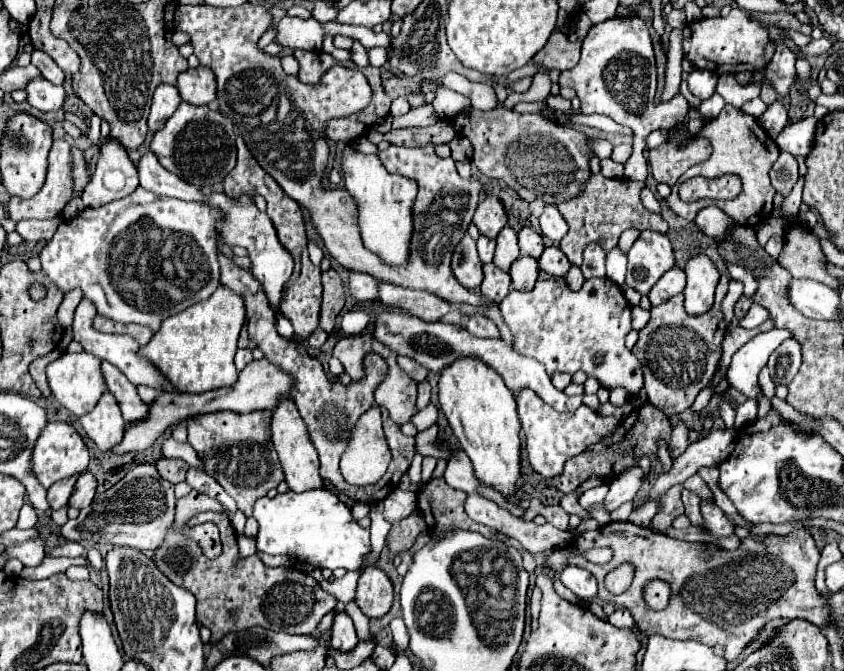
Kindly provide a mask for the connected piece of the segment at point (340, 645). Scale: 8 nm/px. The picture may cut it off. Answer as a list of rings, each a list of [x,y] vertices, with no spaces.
[[[334,612],[334,622],[332,622],[332,638],[330,646],[336,650],[352,650],[358,642],[352,618],[346,612]]]

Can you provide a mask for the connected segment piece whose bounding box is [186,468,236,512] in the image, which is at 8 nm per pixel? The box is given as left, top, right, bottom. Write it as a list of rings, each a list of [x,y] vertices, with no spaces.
[[[190,468],[188,474],[186,474],[186,482],[188,482],[194,490],[198,490],[200,494],[206,494],[206,496],[218,500],[220,504],[224,504],[226,510],[230,510],[230,512],[236,510],[236,502],[234,502],[234,500],[226,494],[226,490],[224,490],[210,474],[206,474],[204,470]]]

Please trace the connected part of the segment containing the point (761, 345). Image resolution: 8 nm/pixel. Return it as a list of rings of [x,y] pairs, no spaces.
[[[772,328],[770,332],[754,336],[750,342],[746,342],[734,356],[728,368],[728,382],[736,390],[740,390],[746,398],[760,400],[762,388],[758,384],[758,372],[768,362],[768,356],[772,350],[776,350],[786,338],[792,338],[790,330]]]

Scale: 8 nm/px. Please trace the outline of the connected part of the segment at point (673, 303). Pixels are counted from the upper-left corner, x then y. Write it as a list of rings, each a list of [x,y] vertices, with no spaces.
[[[722,276],[716,286],[716,298],[712,308],[702,316],[690,316],[684,310],[682,294],[652,308],[648,324],[640,330],[640,338],[632,348],[632,354],[642,362],[644,388],[648,402],[658,406],[666,416],[678,414],[692,406],[694,398],[706,388],[716,372],[716,364],[722,354],[722,338],[726,322],[720,314],[720,302],[728,290],[728,278]]]

